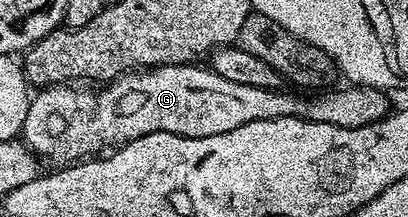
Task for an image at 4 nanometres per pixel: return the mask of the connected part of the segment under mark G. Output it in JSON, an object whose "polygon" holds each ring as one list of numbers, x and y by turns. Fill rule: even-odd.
{"polygon":[[200,63,154,65,121,73,107,82,106,87,97,88,100,89,97,93,92,90,95,88,80,83,49,84,31,98,22,140,37,158,63,167,154,131,183,137,205,137,234,131,234,127,242,127,242,123,283,117,301,117,307,121,353,129,380,121,390,112,389,94,383,89,349,84,344,87,348,89,332,87,308,96,284,87,267,89,234,83,230,79,222,79,222,75,212,68,204,66,203,69,202,66]]}

